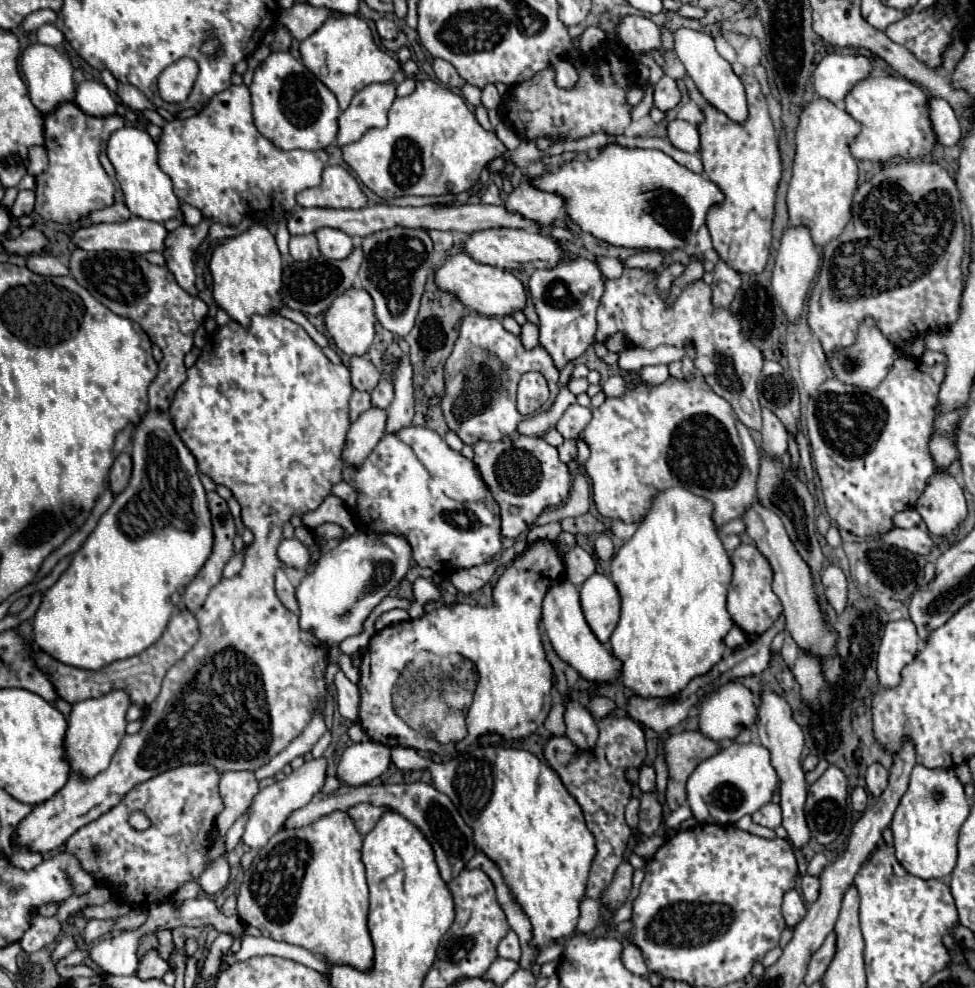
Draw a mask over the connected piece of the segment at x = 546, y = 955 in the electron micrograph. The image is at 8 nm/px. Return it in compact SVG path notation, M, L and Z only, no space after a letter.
M551 942L551 946L545 946L539 954L537 954L537 964L545 964L551 960L559 960L559 956L563 954L563 944L559 942Z

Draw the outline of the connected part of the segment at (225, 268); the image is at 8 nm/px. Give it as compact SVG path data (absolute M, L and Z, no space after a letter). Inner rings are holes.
M255 222L245 232L227 238L219 244L209 260L209 270L213 276L213 298L215 302L239 324L247 326L253 314L267 314L281 306L281 254L275 244L275 236L265 224Z

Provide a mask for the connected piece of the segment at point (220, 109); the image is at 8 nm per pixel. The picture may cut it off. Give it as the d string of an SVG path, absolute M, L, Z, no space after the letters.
M245 84L229 86L227 90L215 94L209 100L209 104L199 114L195 114L191 118L167 120L165 126L161 128L157 152L159 152L161 170L167 172L169 178L173 180L175 196L181 202L195 206L203 214L203 220L197 226L179 226L177 230L169 232L165 242L163 242L165 244L163 256L167 260L167 268L175 274L177 284L191 296L197 294L195 270L193 270L193 252L203 242L203 238L207 236L213 222L219 222L225 226L239 226L245 216L263 214L265 220L271 220L273 216L277 216L281 212L291 212L297 206L295 196L301 190L307 190L307 188L321 184L323 168L329 162L329 156L325 150L317 150L317 152L289 150L289 152L285 152L285 150L275 148L267 138L263 138L257 132L255 122L253 122L249 88Z

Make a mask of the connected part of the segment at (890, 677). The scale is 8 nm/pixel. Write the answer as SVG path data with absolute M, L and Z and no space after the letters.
M895 620L889 622L879 656L877 656L877 674L883 688L895 688L901 684L903 668L913 662L919 652L919 636L915 632L915 624L911 620Z

